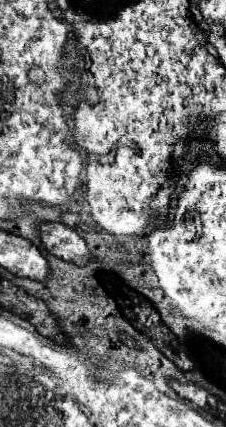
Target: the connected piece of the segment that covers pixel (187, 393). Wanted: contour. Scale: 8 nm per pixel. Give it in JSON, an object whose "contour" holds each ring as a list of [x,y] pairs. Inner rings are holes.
{"contour":[[[170,381],[168,383],[180,397],[196,403],[196,395],[202,395],[202,387],[198,385],[192,385],[192,383],[178,383],[178,381]]]}

